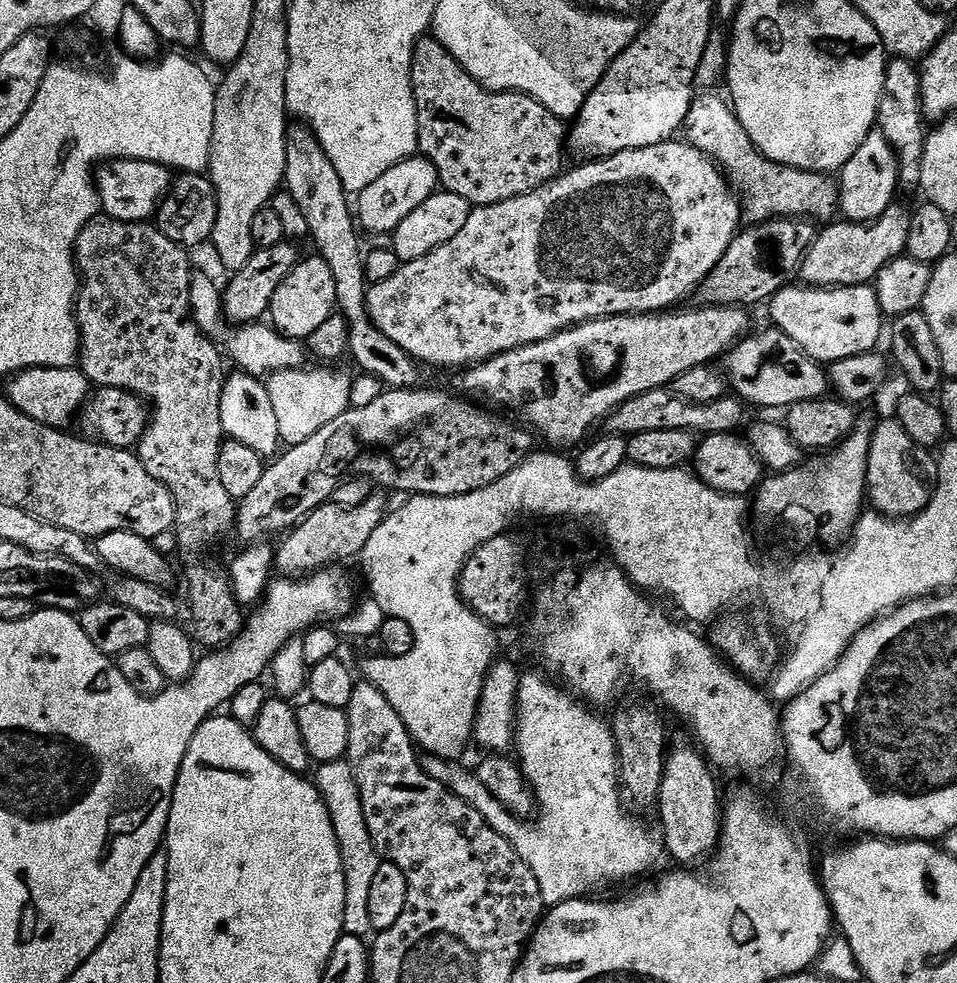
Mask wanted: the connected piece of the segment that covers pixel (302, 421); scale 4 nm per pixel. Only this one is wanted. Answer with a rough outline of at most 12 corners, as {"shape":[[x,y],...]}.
{"shape":[[320,366],[271,373],[280,435],[299,442],[352,402],[352,380]]}

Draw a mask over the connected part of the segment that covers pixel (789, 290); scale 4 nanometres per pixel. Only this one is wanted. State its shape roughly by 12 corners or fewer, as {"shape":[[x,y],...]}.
{"shape":[[866,284],[774,293],[771,323],[817,362],[854,358],[886,328]]}

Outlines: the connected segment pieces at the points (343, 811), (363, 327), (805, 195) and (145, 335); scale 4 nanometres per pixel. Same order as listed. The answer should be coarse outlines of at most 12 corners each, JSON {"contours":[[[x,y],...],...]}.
{"contours":[[[321,763],[320,789],[344,853],[347,935],[367,937],[381,857],[351,763]],[[309,127],[284,184],[334,274],[359,371],[415,388],[421,365],[368,317],[366,252],[344,181]],[[693,99],[687,143],[722,165],[752,224],[827,221],[831,175],[767,160],[731,103]],[[155,223],[80,231],[93,385],[154,405],[138,445],[179,551],[233,531],[224,360],[189,249]]]}

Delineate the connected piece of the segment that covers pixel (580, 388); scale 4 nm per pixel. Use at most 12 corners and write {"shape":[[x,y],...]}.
{"shape":[[749,309],[601,316],[465,367],[549,445],[711,365]]}

